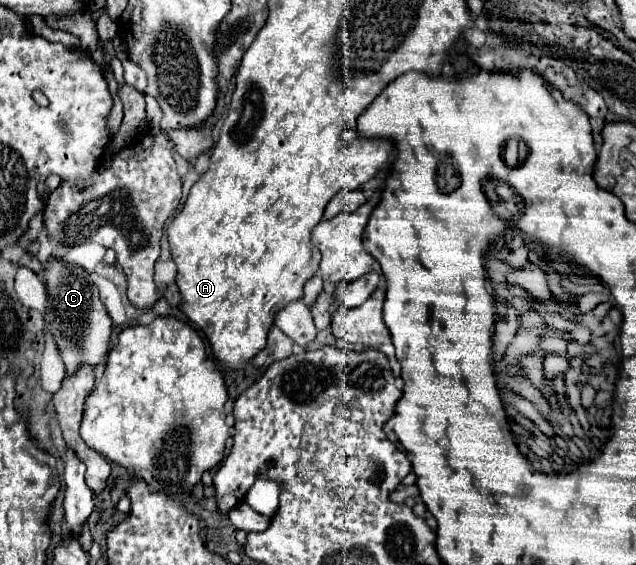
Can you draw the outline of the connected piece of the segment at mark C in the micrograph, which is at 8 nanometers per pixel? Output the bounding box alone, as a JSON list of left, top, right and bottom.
[46,258,112,374]

